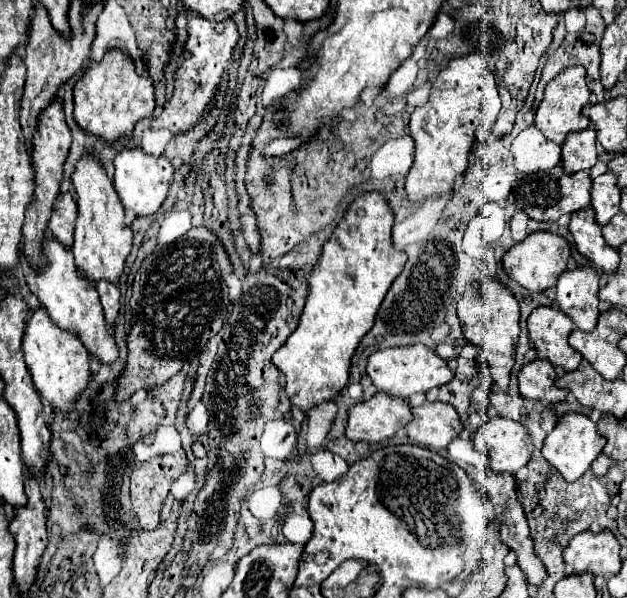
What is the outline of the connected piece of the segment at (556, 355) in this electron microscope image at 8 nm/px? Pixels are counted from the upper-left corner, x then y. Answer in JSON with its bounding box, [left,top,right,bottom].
[527,306,581,372]

